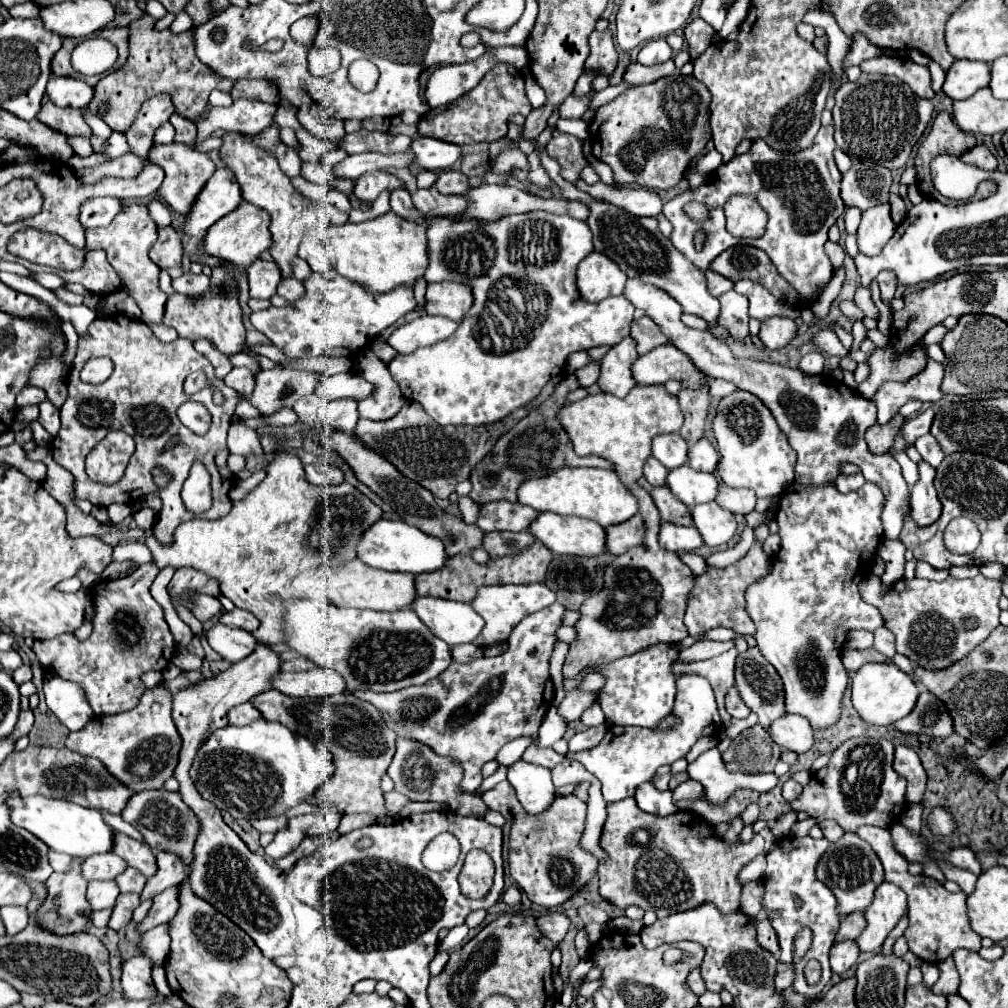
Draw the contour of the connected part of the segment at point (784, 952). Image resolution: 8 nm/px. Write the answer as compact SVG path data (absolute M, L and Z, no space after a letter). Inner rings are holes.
M811 836L805 838L781 838L777 848L773 852L767 854L767 872L763 876L765 882L765 898L763 898L763 908L773 924L773 928L777 930L779 936L779 944L781 944L781 962L791 966L793 964L793 940L797 936L797 932L805 926L809 926L813 930L813 942L811 948L807 950L807 954L803 956L801 962L807 960L819 960L821 964L821 980L815 986L807 984L807 978L803 974L805 964L797 964L795 966L795 982L793 988L803 994L803 996L819 996L821 990L825 988L825 984L831 978L831 968L829 968L829 950L835 942L835 934L839 930L839 912L837 912L837 898L835 894L817 880L815 876L815 868L819 858L825 854L825 850L829 848L829 840L821 838L821 840L813 840ZM795 898L801 900L801 906L795 906ZM779 912L779 916L771 916Z

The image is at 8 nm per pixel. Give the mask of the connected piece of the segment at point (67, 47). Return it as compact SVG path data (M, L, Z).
M63 38L63 46L57 50L57 54L53 56L51 60L51 72L53 76L73 76L77 74L73 68L71 68L71 52L73 48L79 44L79 38Z

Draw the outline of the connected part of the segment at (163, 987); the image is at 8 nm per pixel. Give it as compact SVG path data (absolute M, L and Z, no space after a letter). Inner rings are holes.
M157 965L152 969L152 978L157 990L164 996L169 996L172 993L168 985L166 974L163 965Z

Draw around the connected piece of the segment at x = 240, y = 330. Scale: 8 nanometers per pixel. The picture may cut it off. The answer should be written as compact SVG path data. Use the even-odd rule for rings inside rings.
M211 290L199 298L189 298L185 294L175 292L173 296L167 298L163 324L175 328L181 338L189 338L189 340L207 338L207 340L211 340L213 346L225 356L237 354L245 348L243 316L241 316L241 306L239 306L239 294L235 294L235 292Z

